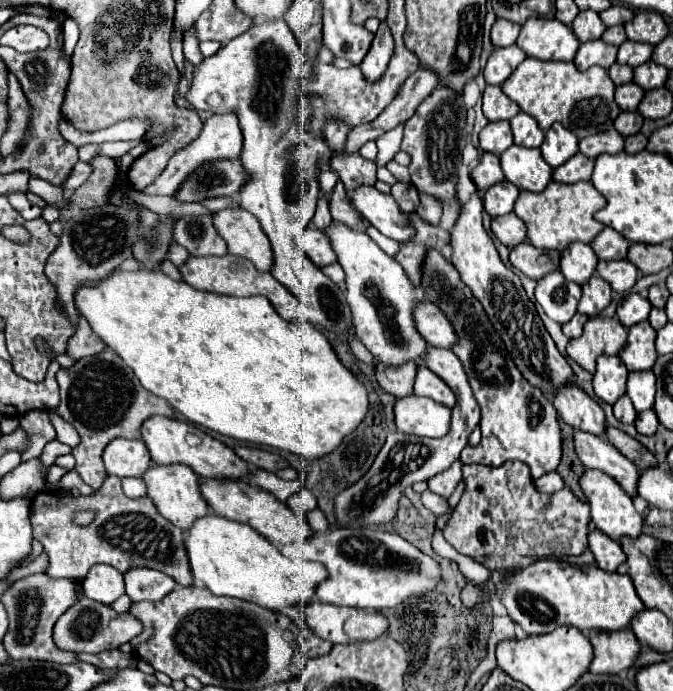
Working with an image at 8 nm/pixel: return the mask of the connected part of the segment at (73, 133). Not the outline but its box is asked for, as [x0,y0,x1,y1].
[60,118,150,146]

